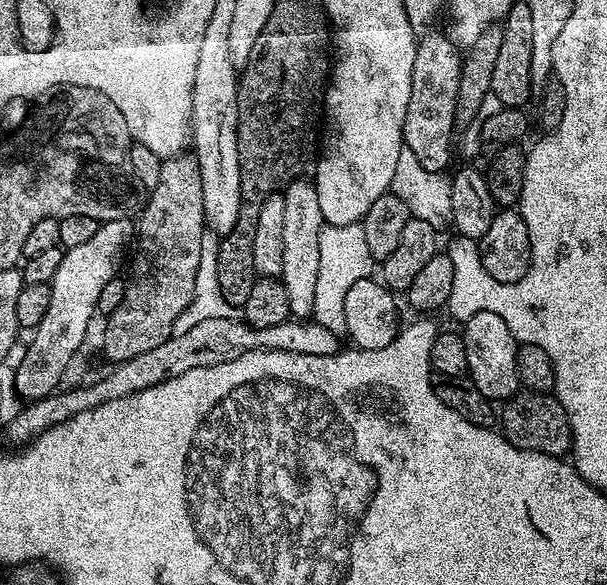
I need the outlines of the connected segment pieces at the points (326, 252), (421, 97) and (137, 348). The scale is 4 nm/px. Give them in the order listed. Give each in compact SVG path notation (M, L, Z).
M363 223L350 226L329 224L318 238L318 282L314 289L314 310L311 319L337 334L346 333L346 294L354 282L362 282L373 275L374 261L366 250Z
M451 35L428 36L416 46L414 70L410 82L410 106L406 106L404 148L412 151L417 165L425 173L440 174L452 160L452 136L456 132L454 110L458 99L458 84L462 52Z
M181 154L167 157L162 163L158 184L150 190L152 196L144 208L144 217L138 220L138 243L135 245L136 257L132 260L132 273L126 276L122 306L108 316L105 344L102 356L108 362L119 362L138 358L154 346L162 346L172 337L174 322L192 304L196 297L198 266L202 258L202 238L206 231L204 222L204 203L202 202L202 174L195 155Z

